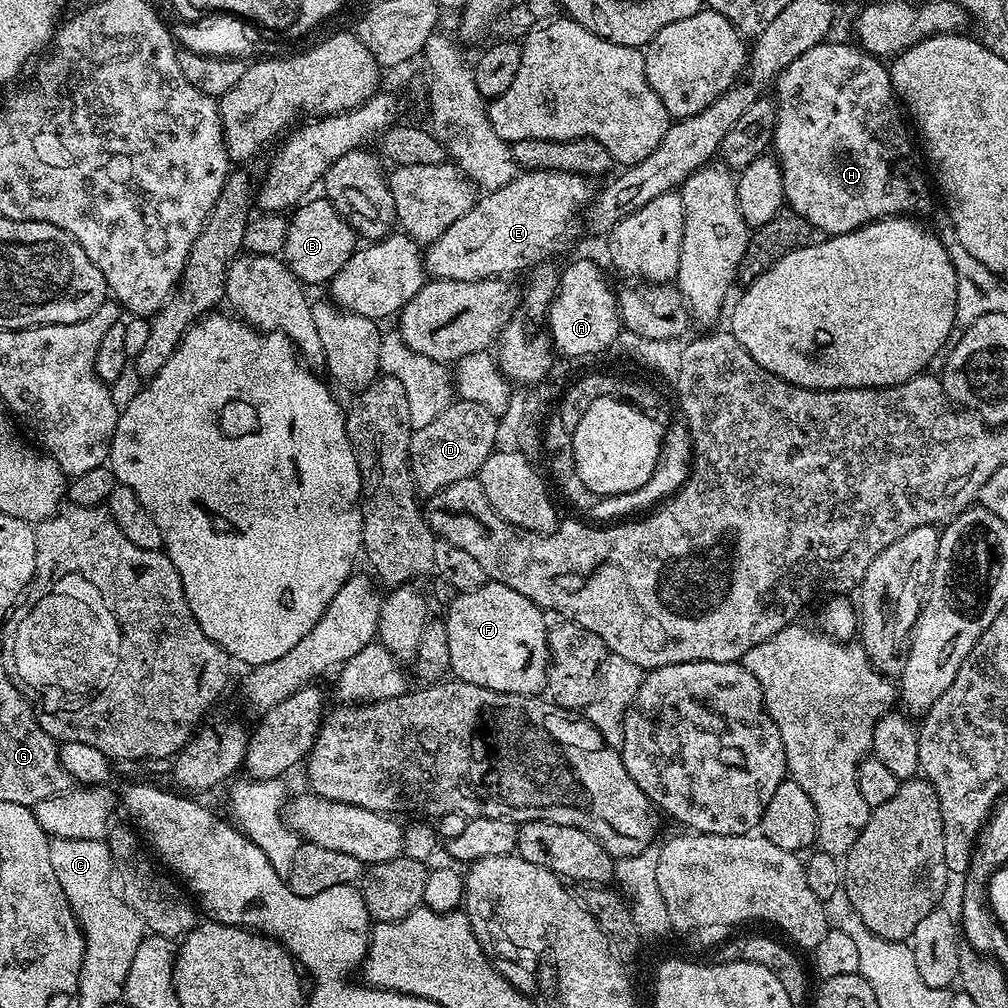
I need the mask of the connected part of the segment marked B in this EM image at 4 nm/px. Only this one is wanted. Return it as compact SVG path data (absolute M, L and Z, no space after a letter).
M309 199L291 213L282 253L288 269L305 286L327 285L334 278L334 274L338 274L338 270L346 266L346 262L358 247L356 231L344 221L342 214L338 214L338 210L329 200L319 199Z

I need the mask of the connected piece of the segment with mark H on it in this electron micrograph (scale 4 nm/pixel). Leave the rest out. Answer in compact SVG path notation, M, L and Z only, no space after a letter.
M832 43L806 50L775 78L776 123L770 148L784 178L787 207L806 218L817 233L841 236L876 220L912 214L924 200L924 176L912 161L912 140L904 129L901 105L885 61L855 43Z

